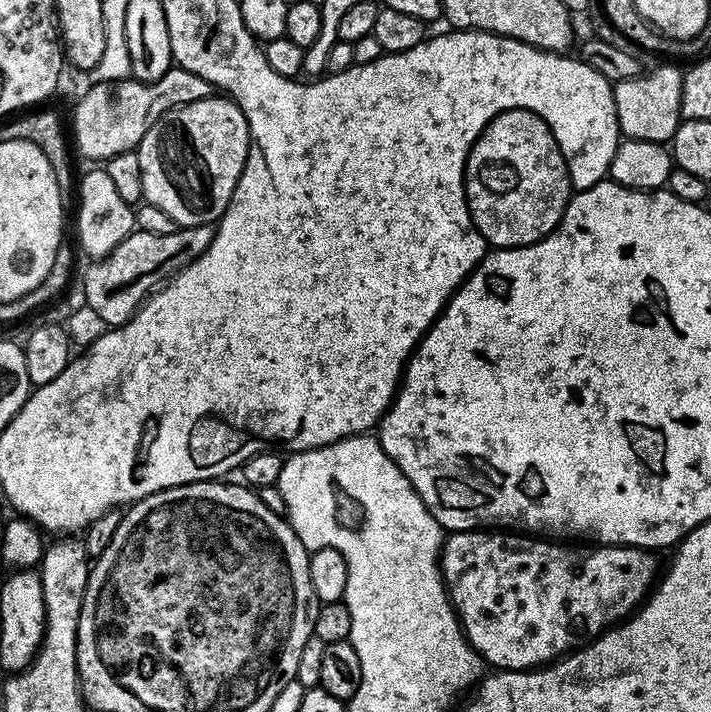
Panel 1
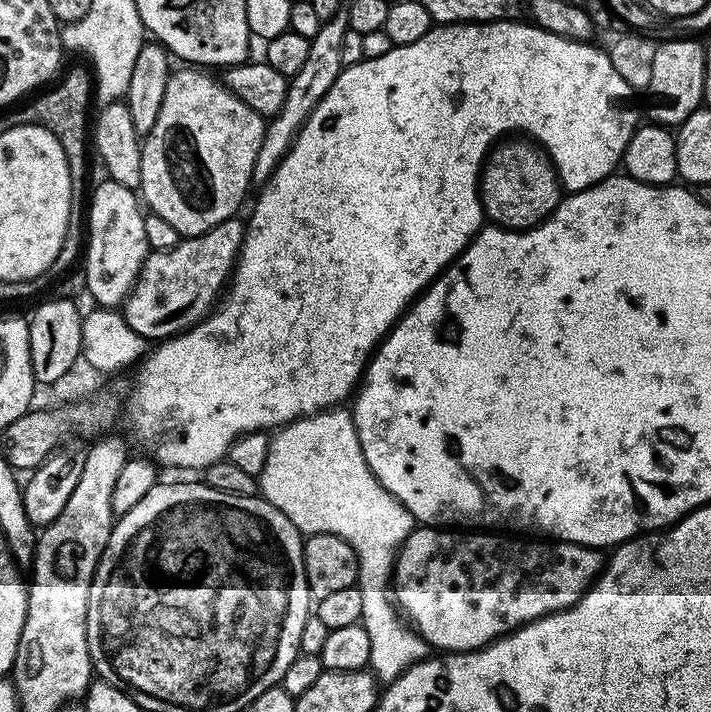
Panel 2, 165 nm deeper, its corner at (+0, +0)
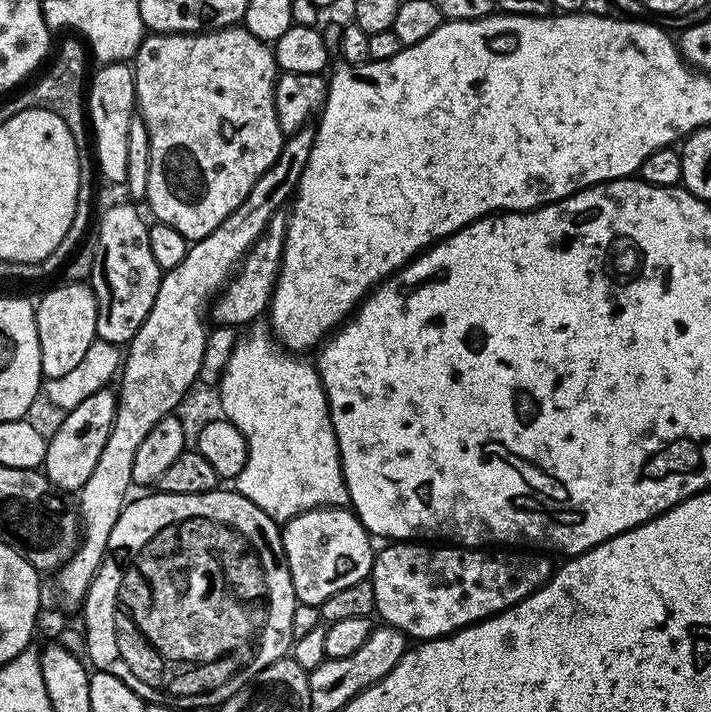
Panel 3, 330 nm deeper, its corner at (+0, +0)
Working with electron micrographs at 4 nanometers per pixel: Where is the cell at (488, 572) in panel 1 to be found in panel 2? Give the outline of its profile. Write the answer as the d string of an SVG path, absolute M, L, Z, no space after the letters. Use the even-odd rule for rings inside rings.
M416 526L400 545L398 553L398 608L401 613L412 612L411 627L424 639L429 649L444 654L474 652L508 635L515 628L521 628L523 624L574 606L600 575L605 563L605 557L597 549L581 544L509 538L488 530Z

